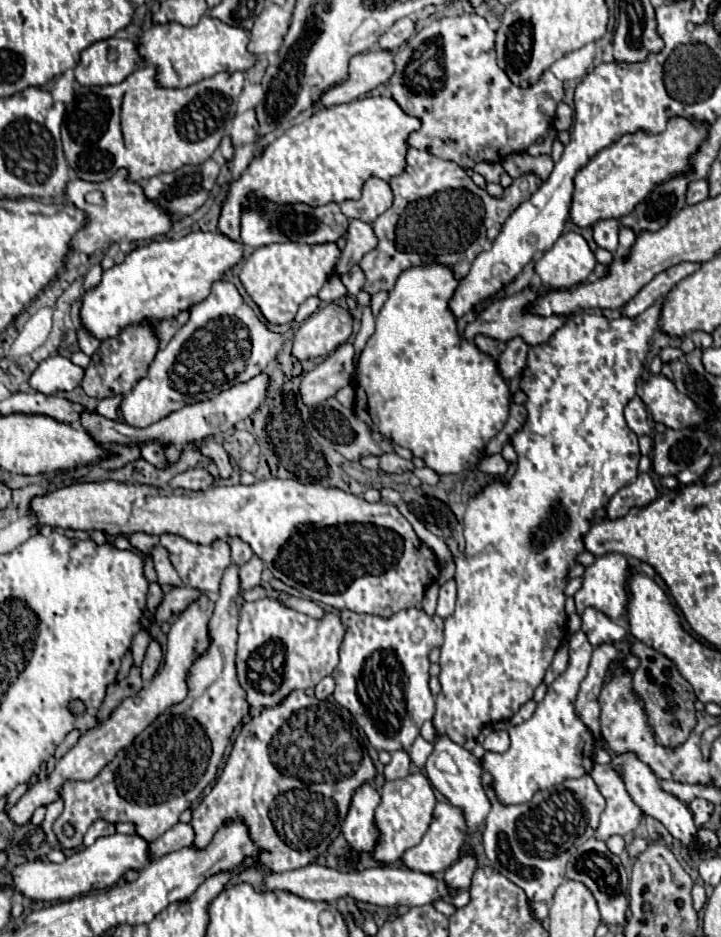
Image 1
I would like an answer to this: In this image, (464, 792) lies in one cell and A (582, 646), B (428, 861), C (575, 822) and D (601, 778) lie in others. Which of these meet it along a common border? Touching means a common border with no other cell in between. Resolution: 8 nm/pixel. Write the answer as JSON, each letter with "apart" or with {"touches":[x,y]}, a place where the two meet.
{"A":{"touches":[481,765]},"B":{"touches":[462,813]},"C":{"touches":[487,796]},"D":"apart"}

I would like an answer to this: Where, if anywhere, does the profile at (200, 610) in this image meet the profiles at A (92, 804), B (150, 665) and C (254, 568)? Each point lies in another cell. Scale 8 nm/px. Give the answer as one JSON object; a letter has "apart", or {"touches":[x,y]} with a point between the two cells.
{"A":{"touches":[157,715]},"B":{"touches":[157,669]},"C":"apart"}

